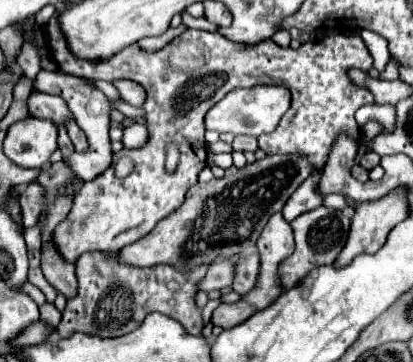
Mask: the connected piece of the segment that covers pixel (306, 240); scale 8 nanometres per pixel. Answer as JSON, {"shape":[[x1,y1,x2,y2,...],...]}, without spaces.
{"shape":[[316,207,308,213,296,217,294,221,290,221,290,227,294,231,296,249,294,249,292,257,288,257,288,261,284,261,284,265,280,265,280,279,282,279,282,285,286,289,296,287,314,267,334,263,334,259,338,257,338,253,346,245,346,237,350,231,350,217,344,211]]}

